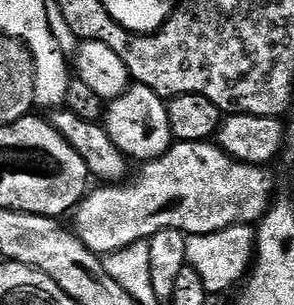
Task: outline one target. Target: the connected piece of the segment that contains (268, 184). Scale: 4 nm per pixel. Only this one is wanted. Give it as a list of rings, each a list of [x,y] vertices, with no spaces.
[[[175,142],[165,155],[149,160],[138,175],[135,183],[123,182],[121,185],[102,185],[99,191],[91,190],[73,212],[73,230],[78,242],[93,251],[95,256],[109,257],[125,251],[137,244],[138,239],[149,241],[164,229],[185,231],[187,236],[211,235],[226,227],[254,225],[266,215],[272,206],[270,198],[274,195],[274,179],[267,168],[253,163],[240,163],[226,154],[213,142],[180,143]]]

